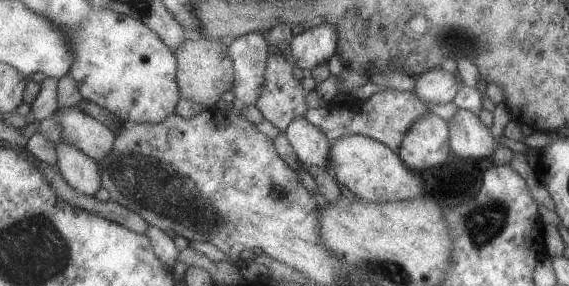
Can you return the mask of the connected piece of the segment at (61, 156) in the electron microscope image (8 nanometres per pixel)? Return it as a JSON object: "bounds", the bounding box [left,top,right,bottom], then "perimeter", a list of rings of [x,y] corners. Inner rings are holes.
{"bounds":[57,139,104,196],"perimeter":[[[62,139],[57,143],[57,153],[62,173],[79,193],[93,196],[104,187],[98,160],[73,145],[73,141]]]}

